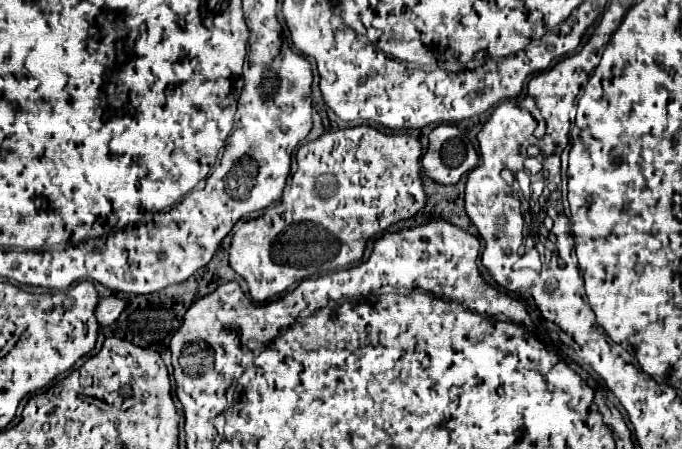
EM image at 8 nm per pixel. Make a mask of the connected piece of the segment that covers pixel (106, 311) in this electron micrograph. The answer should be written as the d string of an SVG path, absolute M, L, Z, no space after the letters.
M115 296L101 298L99 304L97 304L97 308L95 308L95 318L97 318L99 326L101 328L103 326L111 326L119 318L119 314L123 312L123 308L125 308L125 302L119 300L119 298L115 298Z

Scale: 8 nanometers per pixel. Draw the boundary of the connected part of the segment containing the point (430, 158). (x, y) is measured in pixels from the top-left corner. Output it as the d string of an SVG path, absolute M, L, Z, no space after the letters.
M441 124L429 134L429 148L423 156L425 172L439 184L457 184L463 174L479 162L471 140L457 126Z

